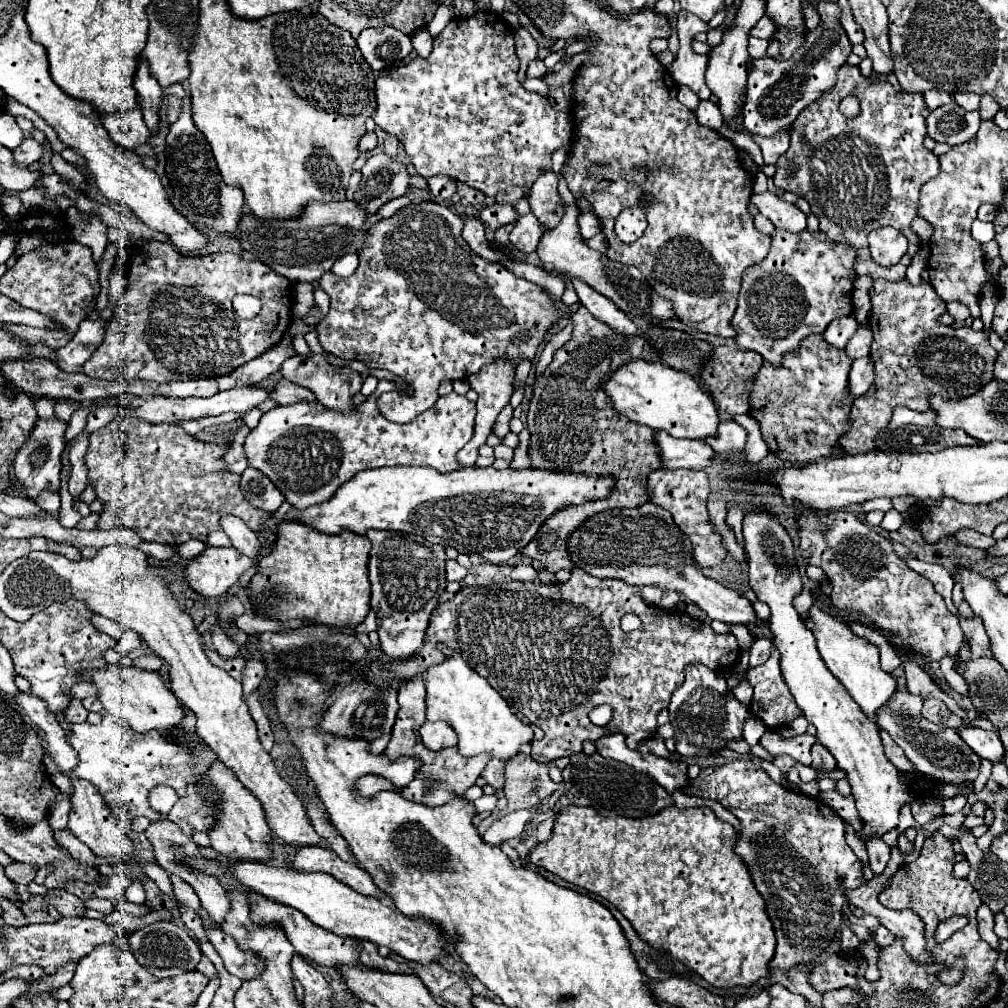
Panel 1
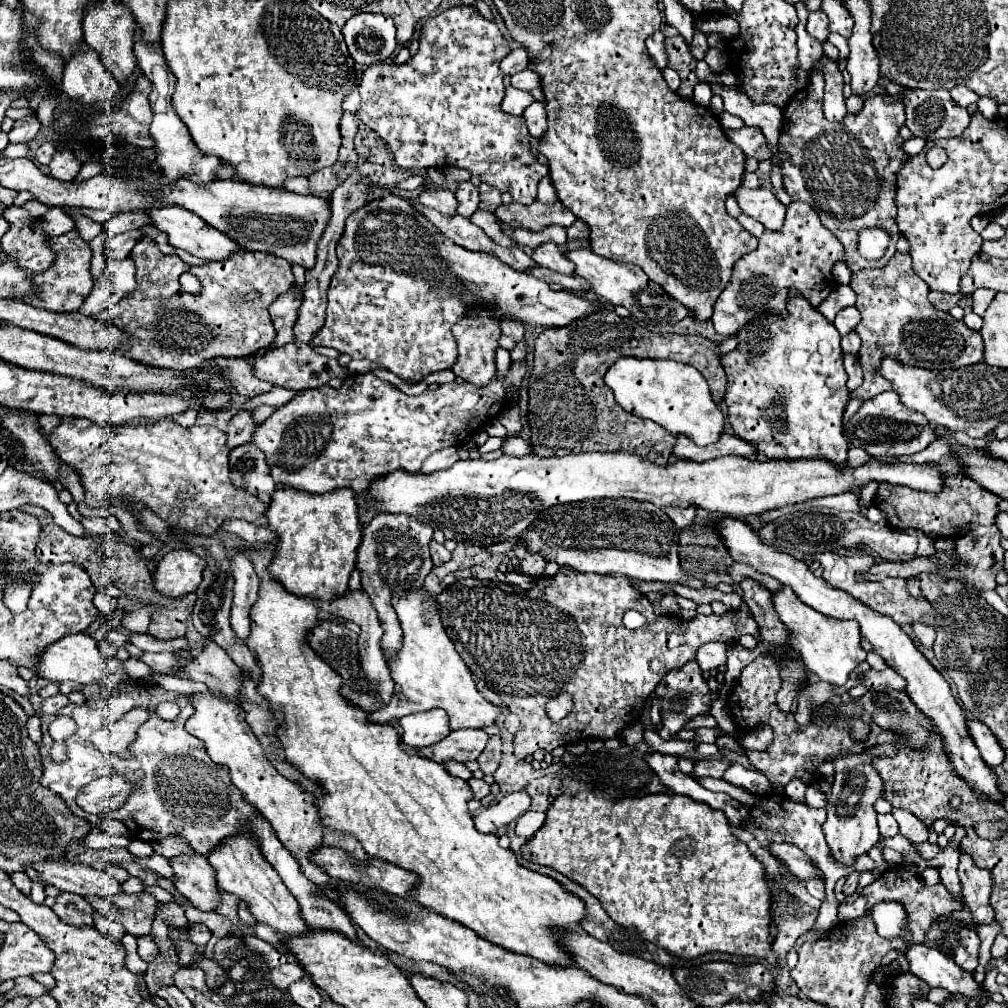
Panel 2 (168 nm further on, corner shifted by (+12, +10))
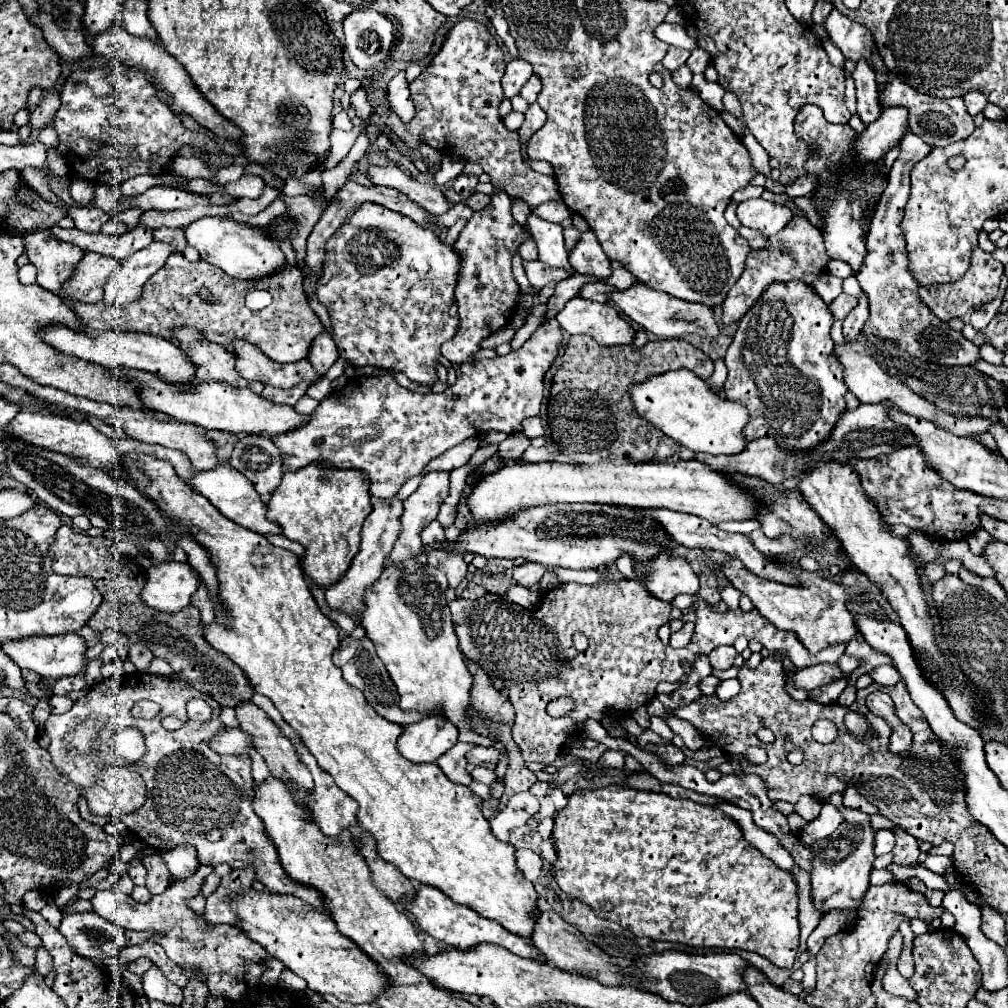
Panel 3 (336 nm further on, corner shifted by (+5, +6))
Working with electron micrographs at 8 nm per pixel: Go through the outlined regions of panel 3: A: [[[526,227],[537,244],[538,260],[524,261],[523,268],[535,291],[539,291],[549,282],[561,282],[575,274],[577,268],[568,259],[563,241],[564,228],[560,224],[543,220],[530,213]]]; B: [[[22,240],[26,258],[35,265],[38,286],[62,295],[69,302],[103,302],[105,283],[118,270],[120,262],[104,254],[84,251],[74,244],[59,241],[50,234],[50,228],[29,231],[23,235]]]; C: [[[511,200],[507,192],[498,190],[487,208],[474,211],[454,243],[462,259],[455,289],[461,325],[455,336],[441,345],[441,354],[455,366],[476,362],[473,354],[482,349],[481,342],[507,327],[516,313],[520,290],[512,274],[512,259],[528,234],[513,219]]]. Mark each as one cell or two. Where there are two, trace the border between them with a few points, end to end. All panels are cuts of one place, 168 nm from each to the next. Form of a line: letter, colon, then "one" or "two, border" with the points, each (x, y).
A: two, border (538, 258), (547, 265), (565, 269), (569, 275)
B: two, border (84, 251), (71, 273), (60, 286), (60, 293)
C: one

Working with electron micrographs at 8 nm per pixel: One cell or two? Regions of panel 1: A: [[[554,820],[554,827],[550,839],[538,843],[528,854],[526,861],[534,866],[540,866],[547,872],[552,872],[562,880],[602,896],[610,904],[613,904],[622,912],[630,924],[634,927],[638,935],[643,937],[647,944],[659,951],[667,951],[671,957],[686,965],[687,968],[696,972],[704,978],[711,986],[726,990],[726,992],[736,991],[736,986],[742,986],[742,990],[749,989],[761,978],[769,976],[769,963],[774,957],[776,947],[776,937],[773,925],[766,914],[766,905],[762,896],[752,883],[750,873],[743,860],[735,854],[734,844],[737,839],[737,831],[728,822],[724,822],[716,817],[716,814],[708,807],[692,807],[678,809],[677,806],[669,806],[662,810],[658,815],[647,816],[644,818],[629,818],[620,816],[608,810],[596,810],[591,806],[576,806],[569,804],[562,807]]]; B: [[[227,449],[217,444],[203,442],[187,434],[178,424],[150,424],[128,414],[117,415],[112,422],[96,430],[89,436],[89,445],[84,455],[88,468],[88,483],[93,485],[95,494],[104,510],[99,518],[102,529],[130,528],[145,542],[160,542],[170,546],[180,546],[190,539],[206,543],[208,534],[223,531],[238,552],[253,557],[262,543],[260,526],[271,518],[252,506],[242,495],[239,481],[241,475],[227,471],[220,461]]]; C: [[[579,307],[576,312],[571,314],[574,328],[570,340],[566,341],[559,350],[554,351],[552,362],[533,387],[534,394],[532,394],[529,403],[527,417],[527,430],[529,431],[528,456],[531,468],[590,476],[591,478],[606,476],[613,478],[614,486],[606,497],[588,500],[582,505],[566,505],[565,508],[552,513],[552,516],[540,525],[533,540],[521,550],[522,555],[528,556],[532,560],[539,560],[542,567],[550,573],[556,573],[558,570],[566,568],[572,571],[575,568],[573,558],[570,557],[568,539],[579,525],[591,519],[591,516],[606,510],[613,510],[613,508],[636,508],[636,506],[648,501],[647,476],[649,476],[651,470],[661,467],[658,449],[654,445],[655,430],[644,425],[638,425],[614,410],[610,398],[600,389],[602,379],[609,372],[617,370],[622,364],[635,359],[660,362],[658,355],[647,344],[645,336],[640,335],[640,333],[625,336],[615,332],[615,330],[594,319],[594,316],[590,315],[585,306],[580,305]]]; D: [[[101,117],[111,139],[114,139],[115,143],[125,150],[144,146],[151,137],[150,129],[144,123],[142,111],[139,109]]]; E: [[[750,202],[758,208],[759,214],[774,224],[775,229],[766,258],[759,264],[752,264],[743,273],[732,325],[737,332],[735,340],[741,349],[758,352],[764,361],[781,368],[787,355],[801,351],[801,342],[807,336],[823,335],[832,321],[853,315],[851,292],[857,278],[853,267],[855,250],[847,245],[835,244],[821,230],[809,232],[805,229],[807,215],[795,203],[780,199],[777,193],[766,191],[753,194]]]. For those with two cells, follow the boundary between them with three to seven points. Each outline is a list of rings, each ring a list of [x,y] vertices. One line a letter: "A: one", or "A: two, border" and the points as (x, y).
A: one
B: two, border (221, 530), (219, 518), (224, 513), (230, 513), (239, 517), (250, 528), (259, 533)
C: one
D: one
E: two, border (775, 228), (779, 227), (793, 232), (805, 229)

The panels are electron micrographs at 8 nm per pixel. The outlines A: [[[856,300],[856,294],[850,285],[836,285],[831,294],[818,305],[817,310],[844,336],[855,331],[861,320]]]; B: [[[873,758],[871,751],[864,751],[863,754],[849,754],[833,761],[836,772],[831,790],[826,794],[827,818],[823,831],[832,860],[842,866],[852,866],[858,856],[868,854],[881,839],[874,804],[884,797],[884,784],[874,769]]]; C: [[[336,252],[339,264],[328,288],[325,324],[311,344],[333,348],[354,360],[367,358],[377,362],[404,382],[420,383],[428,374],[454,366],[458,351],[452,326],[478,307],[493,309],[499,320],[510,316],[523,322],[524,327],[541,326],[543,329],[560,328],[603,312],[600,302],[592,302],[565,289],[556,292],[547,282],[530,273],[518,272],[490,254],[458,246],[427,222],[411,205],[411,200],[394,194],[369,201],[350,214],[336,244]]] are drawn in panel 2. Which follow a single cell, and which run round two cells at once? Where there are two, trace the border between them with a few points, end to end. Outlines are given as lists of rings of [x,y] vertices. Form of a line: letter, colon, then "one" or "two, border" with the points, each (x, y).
A: two, border (855, 305), (844, 307), (831, 322)
B: one
C: one

